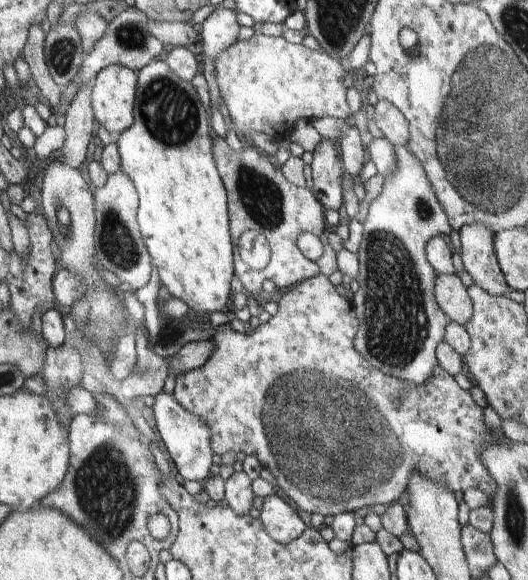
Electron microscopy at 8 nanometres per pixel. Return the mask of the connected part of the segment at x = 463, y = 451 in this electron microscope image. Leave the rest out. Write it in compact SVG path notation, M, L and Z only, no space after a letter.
M320 273L295 285L293 289L281 295L277 314L271 316L268 322L260 324L251 335L237 332L226 324L213 328L215 334L211 336L210 340L215 343L215 349L213 349L211 357L207 359L203 367L177 375L173 397L183 409L187 409L189 413L195 413L197 417L201 417L207 423L210 446L214 454L223 455L227 451L233 450L235 453L245 454L246 457L255 455L260 465L269 469L273 474L277 480L277 486L303 511L307 511L311 515L313 513L323 515L327 520L342 513L353 513L360 507L371 507L375 503L386 505L395 503L395 501L404 501L409 487L409 475L411 475L411 471L417 470L427 479L431 479L433 483L444 485L453 493L459 491L465 493L467 489L480 489L488 496L493 495L497 489L495 481L481 461L481 451L493 443L493 435L483 421L484 409L479 407L473 401L471 394L457 385L455 378L439 365L433 369L433 375L423 385L415 385L415 383L401 381L381 373L355 351L353 343L358 325L359 322L350 299L341 296L329 278Z

